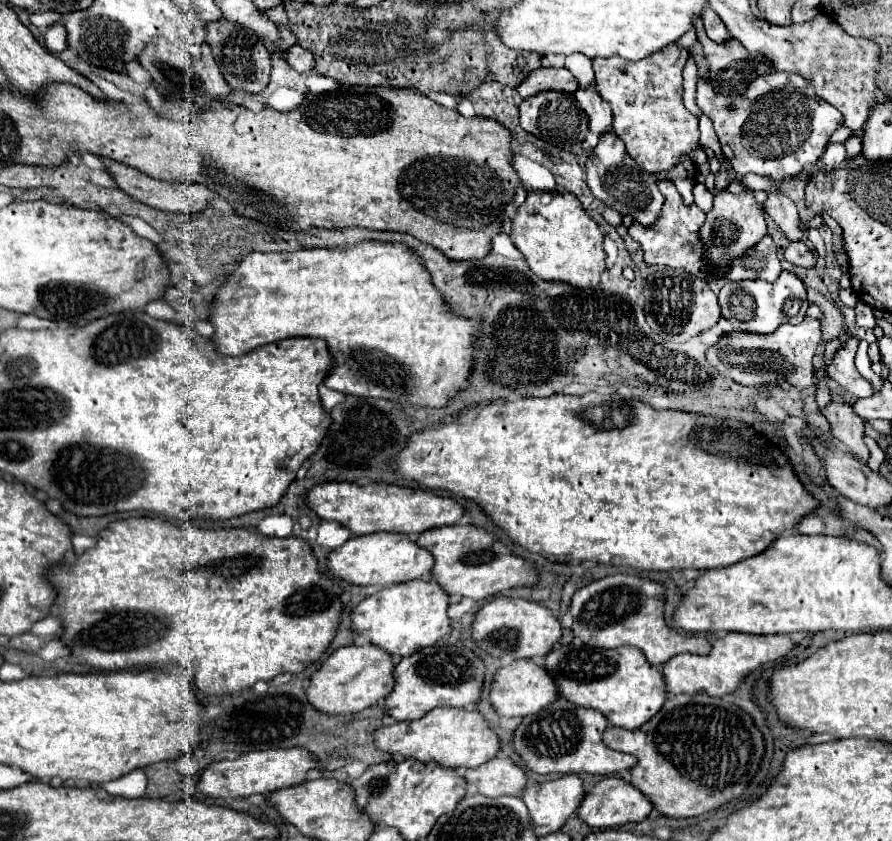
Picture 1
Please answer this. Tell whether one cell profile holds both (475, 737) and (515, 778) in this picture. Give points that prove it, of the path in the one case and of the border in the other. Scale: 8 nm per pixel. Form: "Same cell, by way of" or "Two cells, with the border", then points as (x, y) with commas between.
Two cells, with the border (461, 770), (481, 766), (481, 764), (485, 764), (485, 762), (489, 762), (489, 760), (496, 758), (499, 754)

